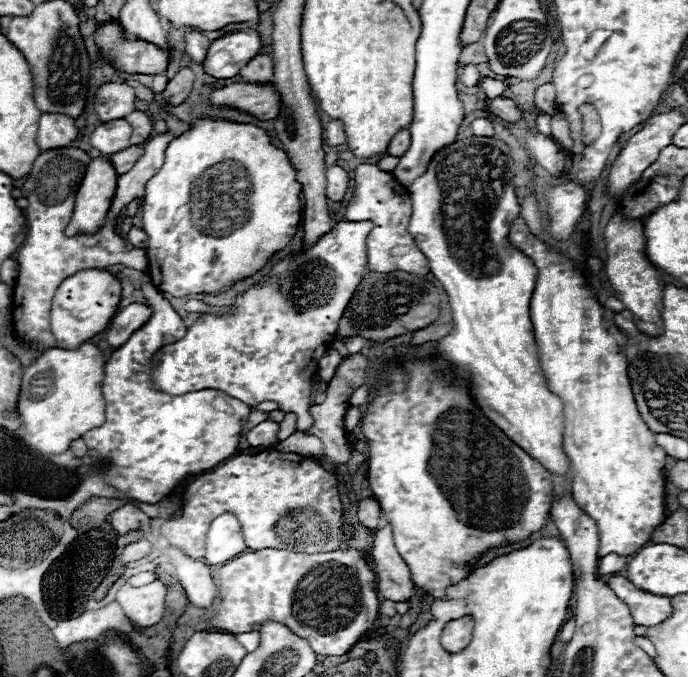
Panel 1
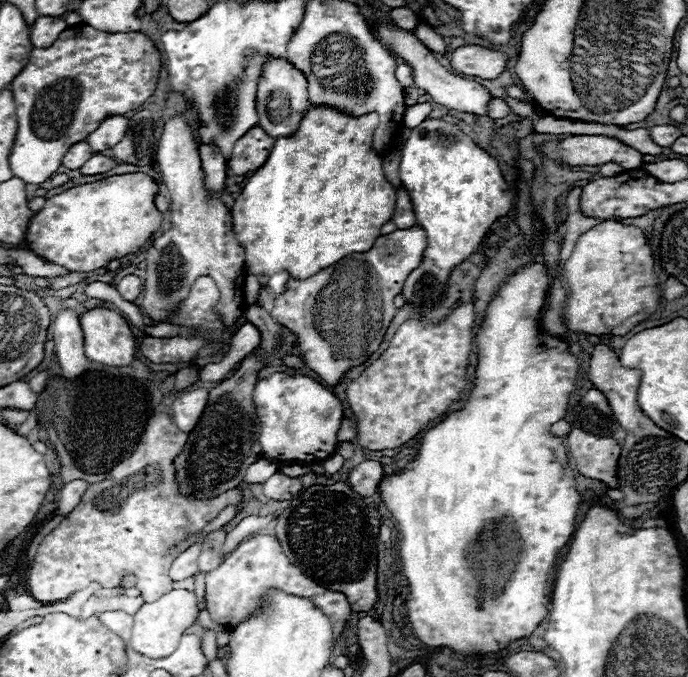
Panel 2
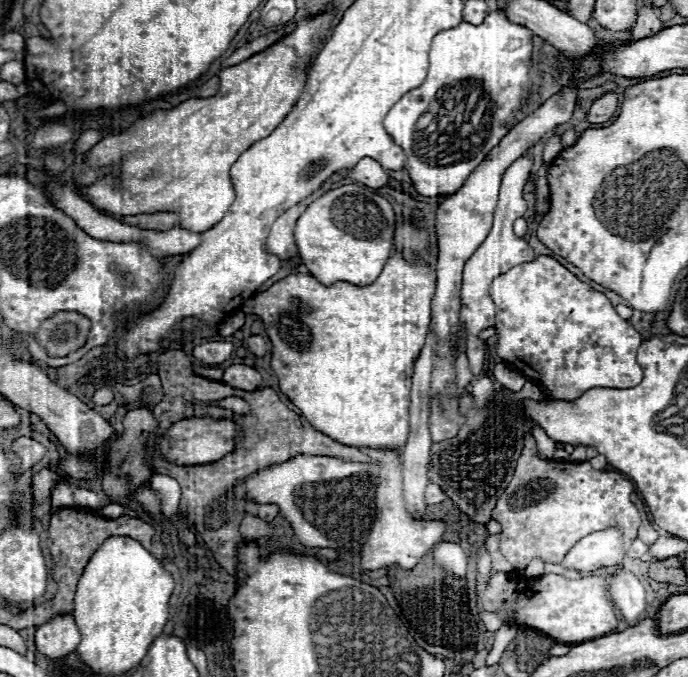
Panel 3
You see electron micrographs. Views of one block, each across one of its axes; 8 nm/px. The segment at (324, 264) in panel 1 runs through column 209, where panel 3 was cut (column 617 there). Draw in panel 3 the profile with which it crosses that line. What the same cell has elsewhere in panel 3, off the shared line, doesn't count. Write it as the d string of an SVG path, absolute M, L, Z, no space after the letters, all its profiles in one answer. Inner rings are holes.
M538 256L532 262L510 268L490 286L490 298L496 306L498 356L526 378L544 384L544 392L556 400L576 400L588 388L634 388L642 380L642 368L636 362L636 350L642 336L622 320L610 300L592 286L580 282L570 270L550 256Z

